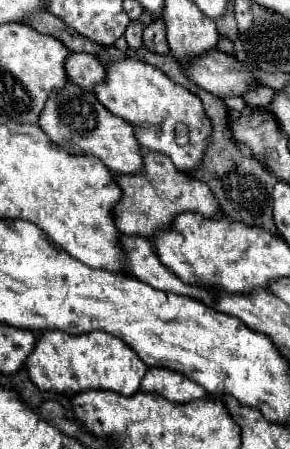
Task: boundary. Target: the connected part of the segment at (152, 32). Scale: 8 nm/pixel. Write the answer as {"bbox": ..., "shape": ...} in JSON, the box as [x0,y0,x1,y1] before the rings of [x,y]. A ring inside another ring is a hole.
{"bbox":[144,20,168,54],"shape":[[[154,20],[152,24],[148,24],[144,28],[144,48],[148,48],[154,54],[168,54],[168,42],[166,42],[166,34],[164,34],[164,22],[162,20]]]}

